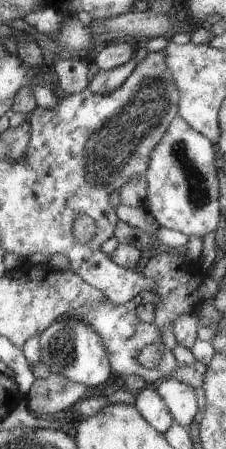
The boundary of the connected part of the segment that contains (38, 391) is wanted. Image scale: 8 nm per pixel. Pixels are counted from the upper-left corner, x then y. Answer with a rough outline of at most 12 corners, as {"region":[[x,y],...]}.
{"region":[[60,374],[34,381],[28,409],[51,415],[73,408],[89,389]]}

